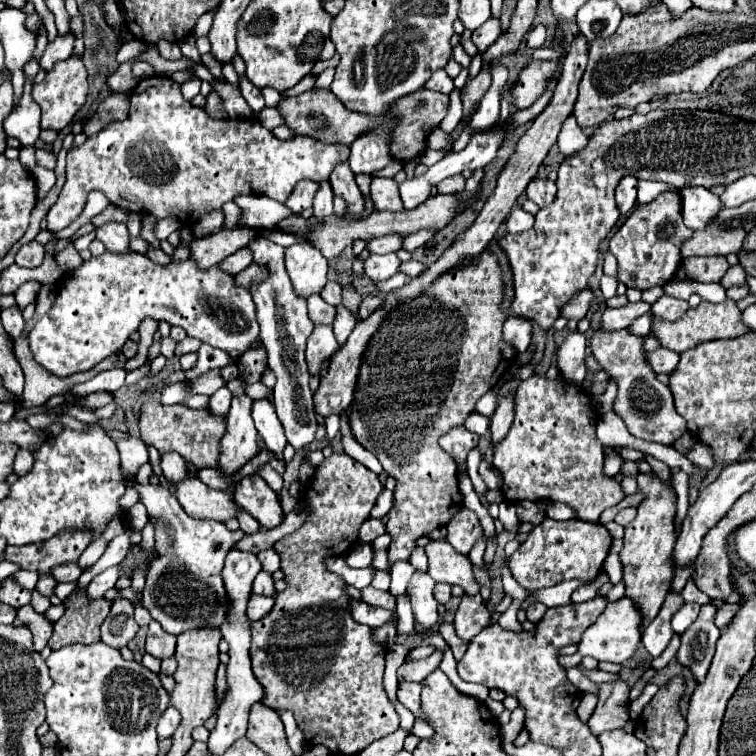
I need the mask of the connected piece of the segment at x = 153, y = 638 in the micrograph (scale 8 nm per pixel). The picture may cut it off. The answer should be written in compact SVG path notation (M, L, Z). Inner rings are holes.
M151 622L149 624L149 632L147 632L147 646L145 652L155 656L155 658L171 658L175 654L175 636L167 634L159 622Z

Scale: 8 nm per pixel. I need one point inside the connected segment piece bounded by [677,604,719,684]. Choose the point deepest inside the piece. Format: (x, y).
(697, 647)

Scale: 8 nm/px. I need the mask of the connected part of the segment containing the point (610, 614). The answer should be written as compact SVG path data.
M621 598L613 604L609 604L603 614L597 618L597 622L587 628L587 632L583 634L583 640L578 644L578 651L572 655L559 656L558 662L565 668L576 667L584 656L593 656L597 660L605 660L605 662L615 662L615 664L623 664L627 662L635 648L639 646L641 638L639 638L639 612L635 610L633 602L629 598Z

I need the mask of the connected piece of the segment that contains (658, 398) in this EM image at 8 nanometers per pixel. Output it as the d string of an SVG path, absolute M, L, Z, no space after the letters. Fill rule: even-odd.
M597 330L591 340L591 354L599 360L599 364L617 378L617 398L613 402L613 412L621 416L627 424L627 430L635 438L643 438L647 442L659 444L673 444L679 440L687 430L687 422L675 412L671 392L665 384L655 378L655 372L643 362L645 350L641 348L643 338L631 336L627 330L619 332L601 332Z

